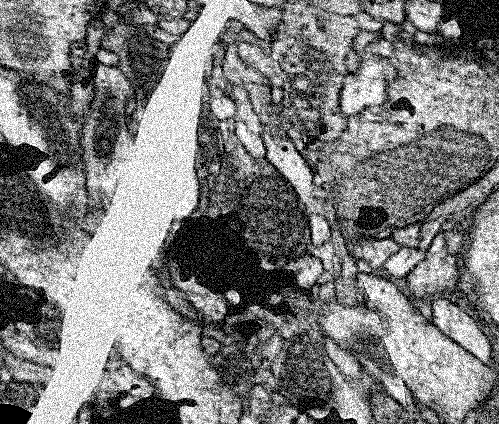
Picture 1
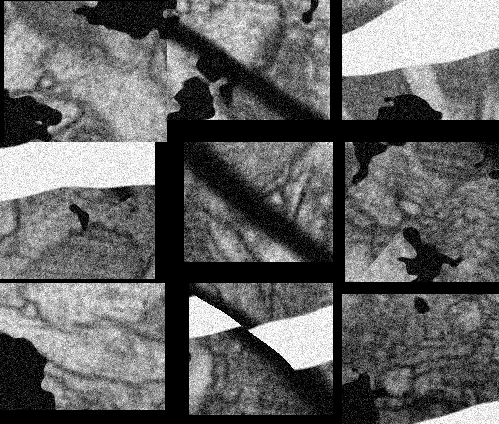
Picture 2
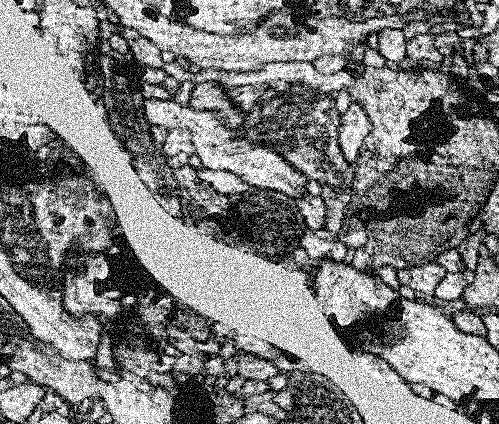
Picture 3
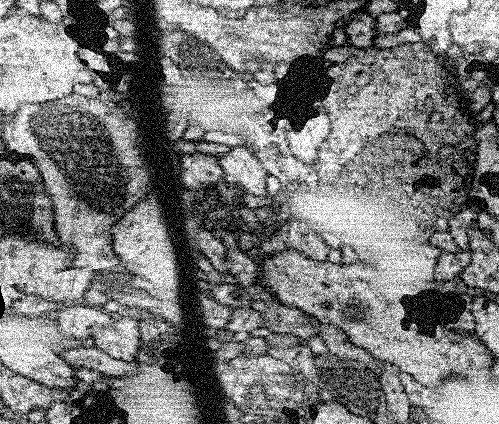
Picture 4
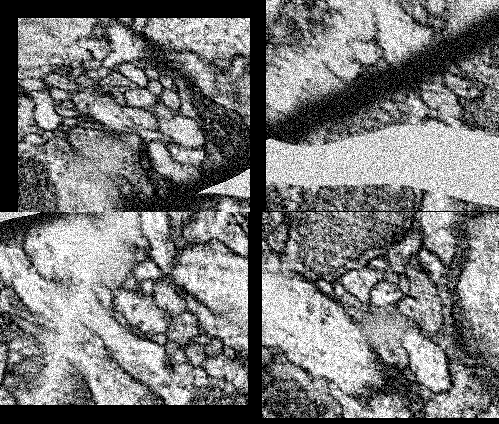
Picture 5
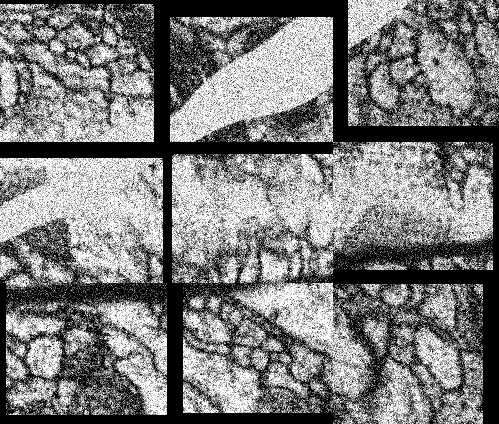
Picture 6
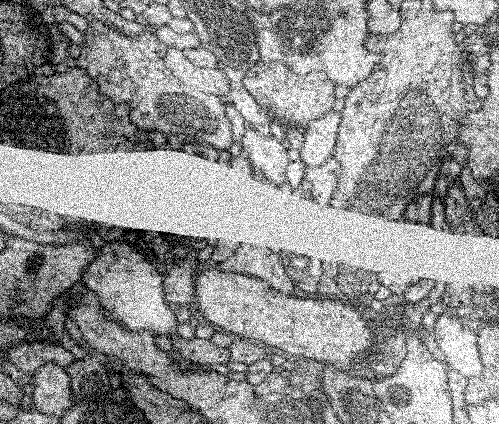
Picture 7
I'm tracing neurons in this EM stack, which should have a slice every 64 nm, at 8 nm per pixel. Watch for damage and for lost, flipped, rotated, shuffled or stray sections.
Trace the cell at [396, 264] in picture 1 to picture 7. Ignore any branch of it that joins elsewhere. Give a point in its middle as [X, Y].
[419, 292]

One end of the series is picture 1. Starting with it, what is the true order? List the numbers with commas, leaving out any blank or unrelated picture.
1, 2, 3, 4, 5, 6, 7

